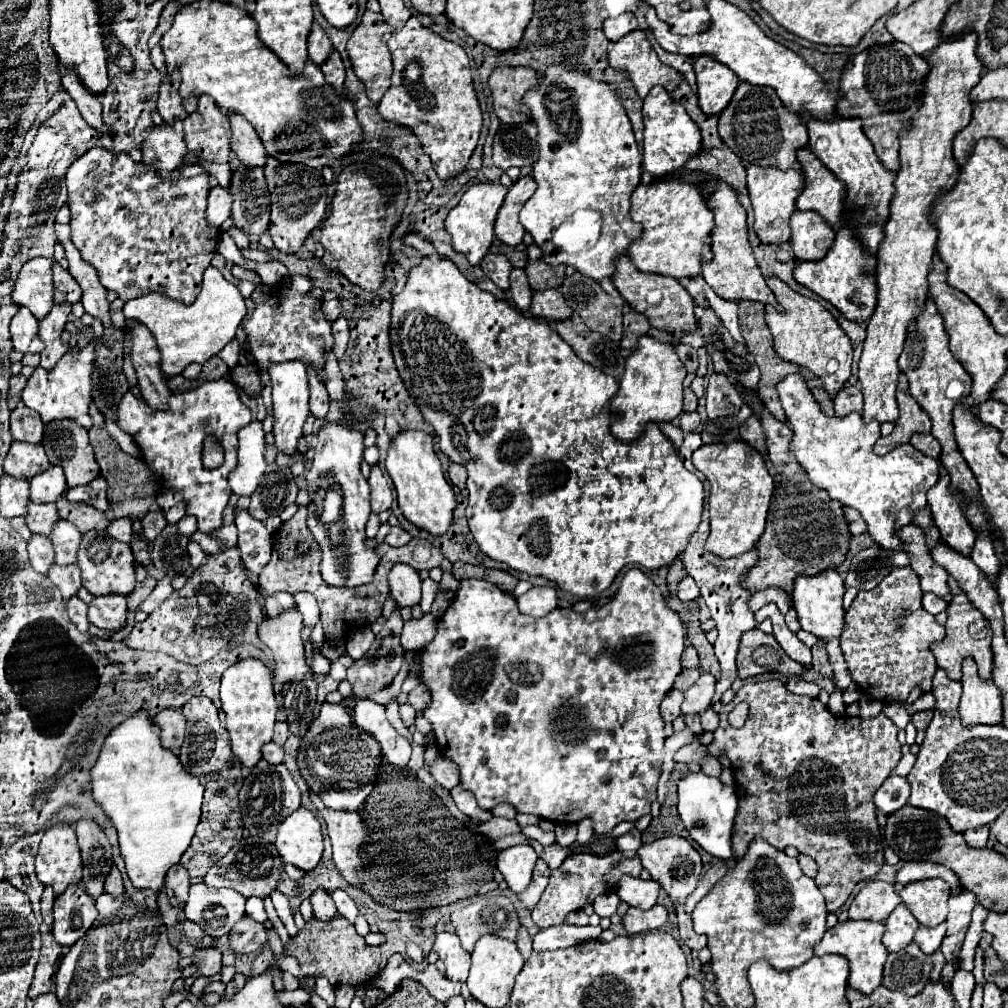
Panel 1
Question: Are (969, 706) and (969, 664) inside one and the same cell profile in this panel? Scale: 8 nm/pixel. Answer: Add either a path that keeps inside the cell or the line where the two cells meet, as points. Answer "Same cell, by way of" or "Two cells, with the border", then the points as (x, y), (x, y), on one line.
Same cell, by way of (973, 686)

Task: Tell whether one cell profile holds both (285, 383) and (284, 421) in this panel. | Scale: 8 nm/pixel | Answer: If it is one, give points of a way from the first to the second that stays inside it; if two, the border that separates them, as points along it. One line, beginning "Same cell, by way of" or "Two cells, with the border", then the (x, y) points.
Same cell, by way of (284, 402)

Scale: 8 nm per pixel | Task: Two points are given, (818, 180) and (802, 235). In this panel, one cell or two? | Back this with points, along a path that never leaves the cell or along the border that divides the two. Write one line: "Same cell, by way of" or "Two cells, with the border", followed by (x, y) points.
Two cells, with the border (798, 209), (802, 211), (813, 211), (819, 213), (823, 217), (823, 220), (827, 222), (829, 226), (837, 228)

